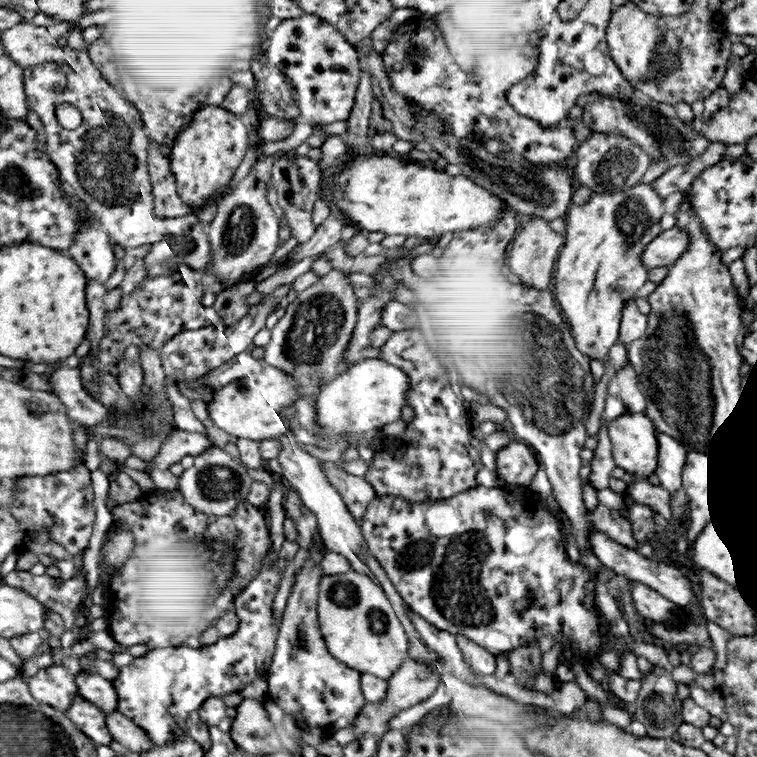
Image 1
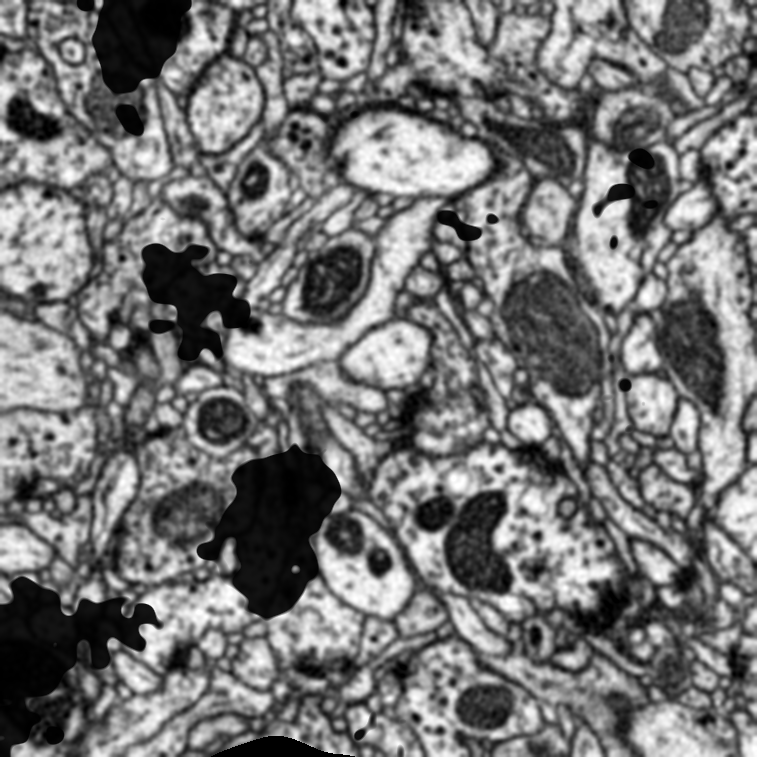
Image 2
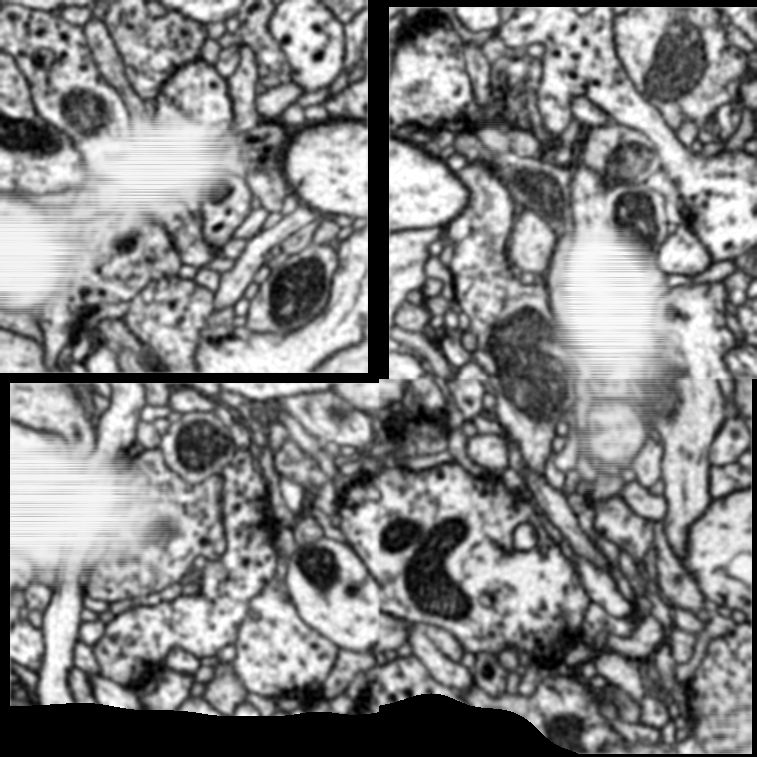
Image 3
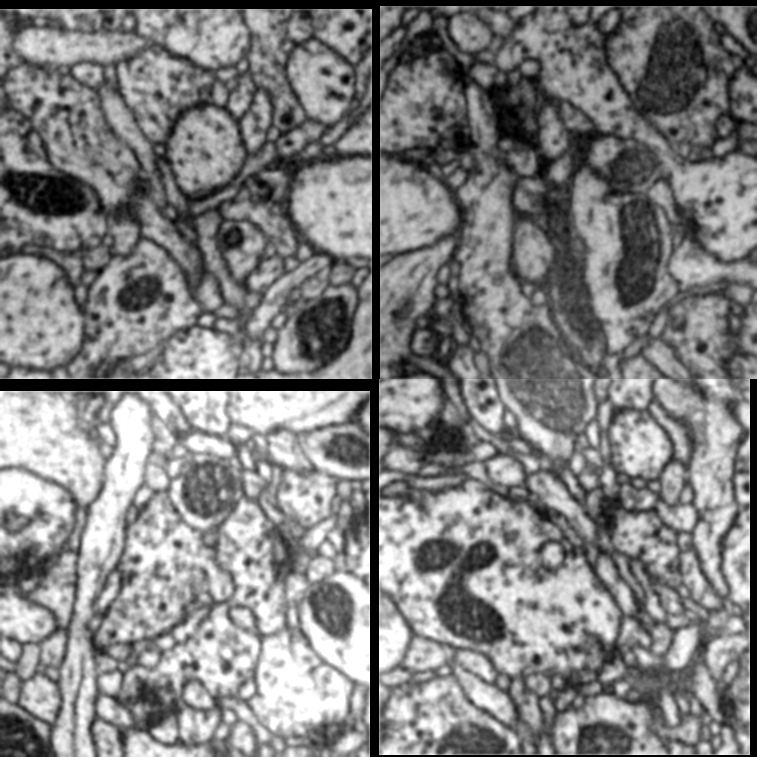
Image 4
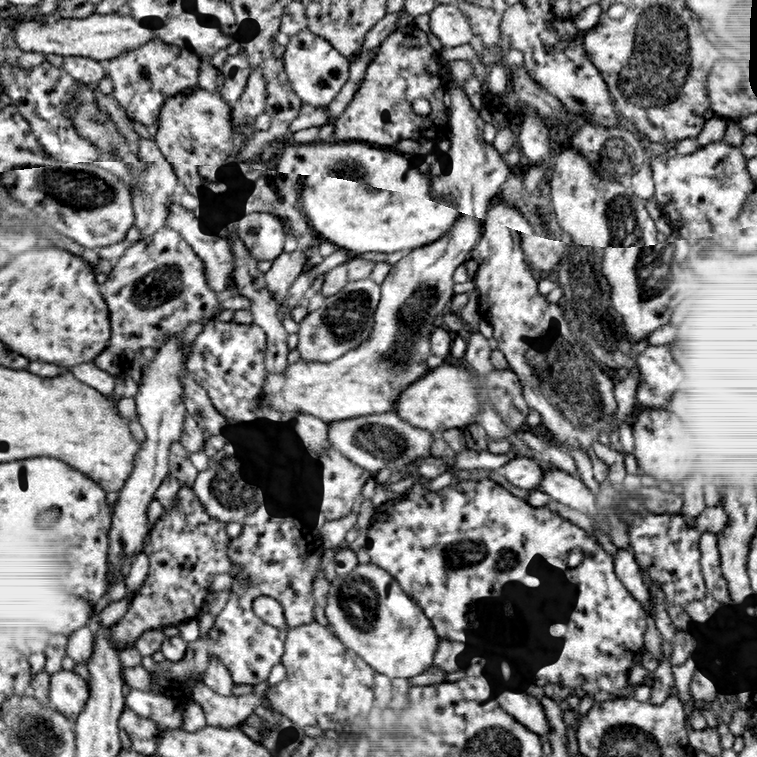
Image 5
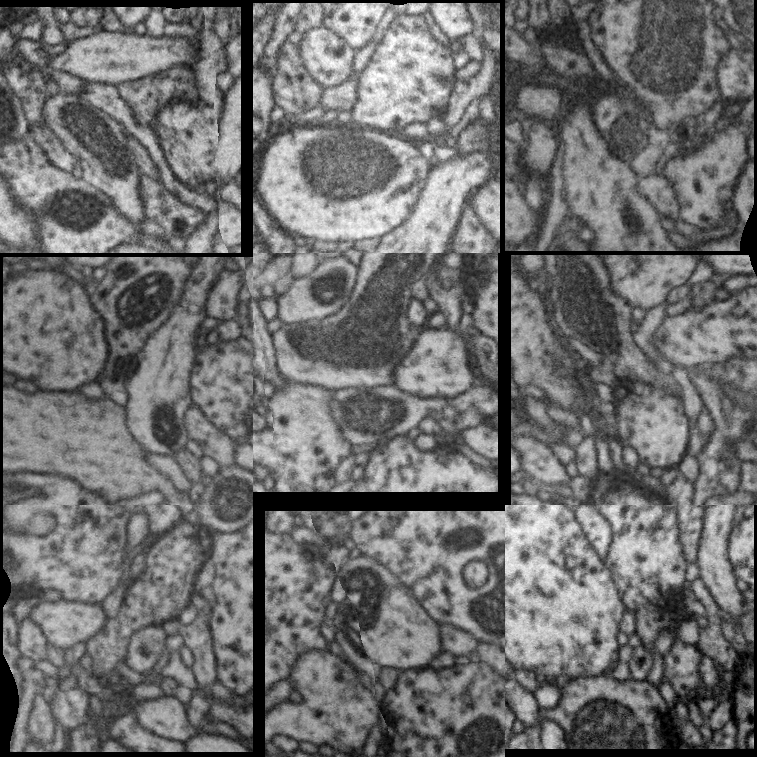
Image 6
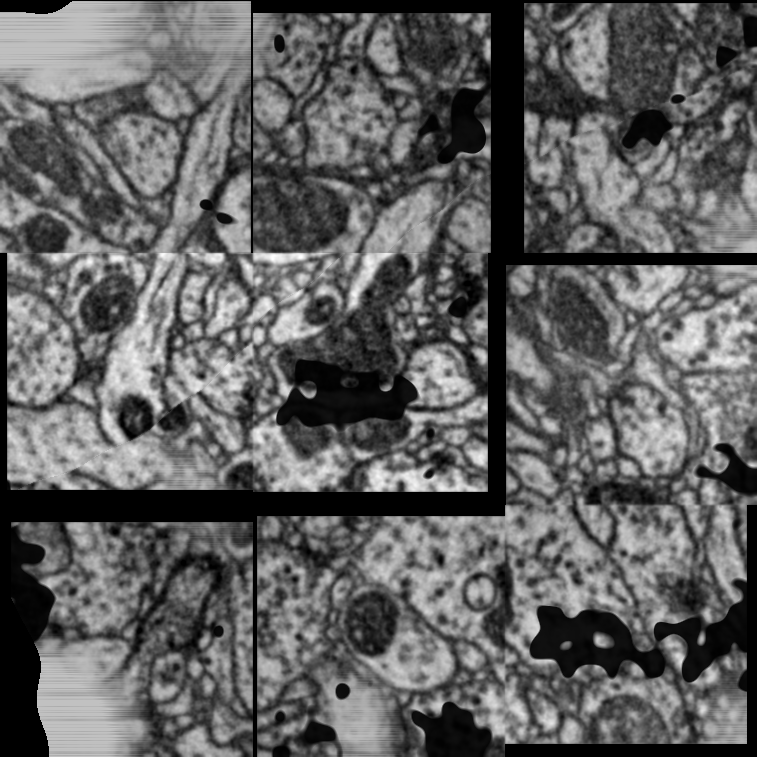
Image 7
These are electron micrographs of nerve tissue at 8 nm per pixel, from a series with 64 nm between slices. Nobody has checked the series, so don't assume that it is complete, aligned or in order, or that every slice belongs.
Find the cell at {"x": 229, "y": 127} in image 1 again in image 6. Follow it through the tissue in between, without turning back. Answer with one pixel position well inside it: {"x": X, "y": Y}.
{"x": 193, "y": 137}

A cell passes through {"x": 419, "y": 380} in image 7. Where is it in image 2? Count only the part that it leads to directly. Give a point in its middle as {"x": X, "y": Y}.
{"x": 393, "y": 356}

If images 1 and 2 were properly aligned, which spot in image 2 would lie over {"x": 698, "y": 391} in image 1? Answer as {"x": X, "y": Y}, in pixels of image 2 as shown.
{"x": 712, "y": 355}

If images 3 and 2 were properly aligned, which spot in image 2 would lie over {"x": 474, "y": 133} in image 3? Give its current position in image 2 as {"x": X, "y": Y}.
{"x": 484, "y": 98}

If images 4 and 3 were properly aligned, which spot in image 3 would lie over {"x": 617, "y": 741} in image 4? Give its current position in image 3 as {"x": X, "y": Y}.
{"x": 580, "y": 726}

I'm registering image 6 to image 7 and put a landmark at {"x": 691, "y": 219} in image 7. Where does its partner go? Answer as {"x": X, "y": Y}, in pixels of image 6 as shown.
{"x": 679, "y": 216}

